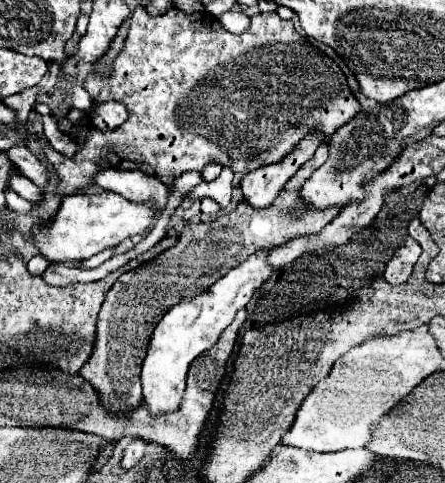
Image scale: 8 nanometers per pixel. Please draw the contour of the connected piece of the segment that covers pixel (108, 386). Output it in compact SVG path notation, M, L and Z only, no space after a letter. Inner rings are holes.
M321 142L313 158L303 164L297 174L285 184L277 200L263 209L254 209L245 200L229 214L211 222L189 222L181 230L177 244L161 252L153 262L145 262L135 270L125 272L109 290L97 320L93 356L83 364L81 376L93 384L101 402L111 410L131 410L141 402L141 362L145 358L151 332L161 316L177 302L199 296L213 282L227 274L233 266L247 260L257 248L281 246L297 236L313 234L325 228L341 208L317 210L301 202L301 186L329 158L329 144Z

